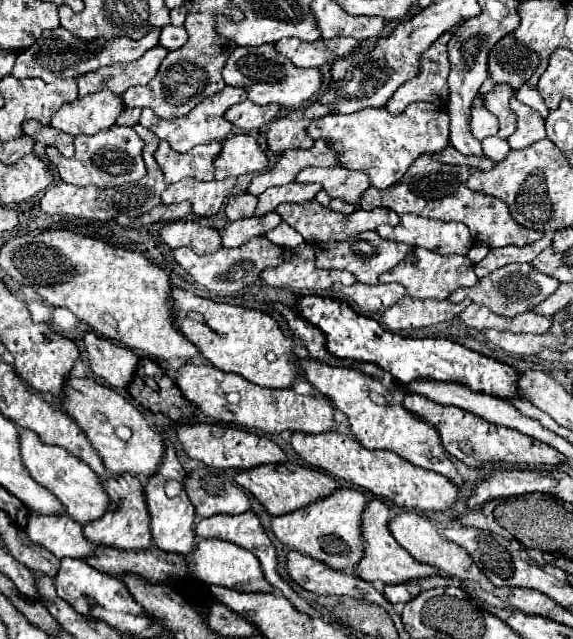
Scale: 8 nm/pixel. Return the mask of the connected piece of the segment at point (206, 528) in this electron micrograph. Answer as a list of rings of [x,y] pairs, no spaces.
[[[245,511],[245,513],[241,513],[241,515],[213,515],[213,517],[209,517],[209,519],[201,519],[201,521],[197,523],[197,527],[195,527],[195,533],[197,533],[199,537],[225,539],[225,541],[231,541],[231,543],[235,543],[235,545],[245,547],[247,551],[251,551],[251,553],[261,561],[265,579],[267,579],[275,589],[279,589],[299,611],[303,611],[303,613],[307,613],[307,615],[313,615],[313,613],[315,613],[315,609],[313,609],[305,599],[301,599],[301,597],[279,577],[279,573],[277,573],[275,547],[273,547],[271,539],[267,537],[267,533],[263,531],[263,527],[261,527],[261,523],[259,523],[259,519],[257,519],[257,515],[255,515],[253,511]]]

